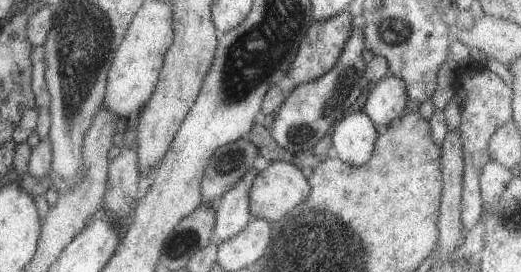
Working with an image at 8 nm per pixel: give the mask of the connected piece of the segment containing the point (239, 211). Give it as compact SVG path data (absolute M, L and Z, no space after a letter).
M250 167L244 173L244 177L218 199L216 209L214 209L216 211L216 221L214 221L210 243L218 245L224 239L230 239L240 229L244 229L246 223L252 219L250 211L248 211L248 195L250 195L252 183L258 177L258 173L260 171Z

